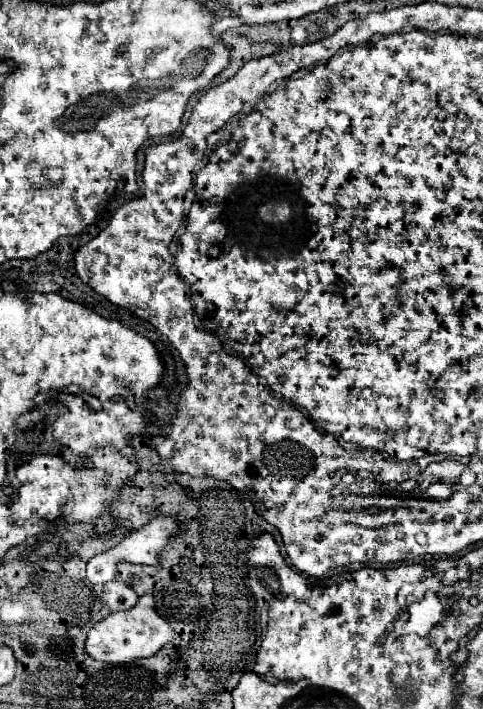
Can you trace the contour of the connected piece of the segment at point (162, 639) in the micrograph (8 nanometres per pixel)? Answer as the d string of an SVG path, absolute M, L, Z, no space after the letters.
M145 594L137 600L133 610L109 614L103 618L99 624L93 626L93 630L87 636L85 650L89 656L101 662L109 664L123 664L123 662L133 662L137 658L147 658L157 654L165 644L169 644L175 638L175 630L171 624L155 610L155 600L153 596Z

